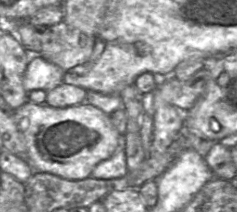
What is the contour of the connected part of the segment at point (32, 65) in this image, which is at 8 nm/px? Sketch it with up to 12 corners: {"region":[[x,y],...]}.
{"region":[[43,57],[27,64],[23,86],[50,91],[63,83],[62,69]]}

